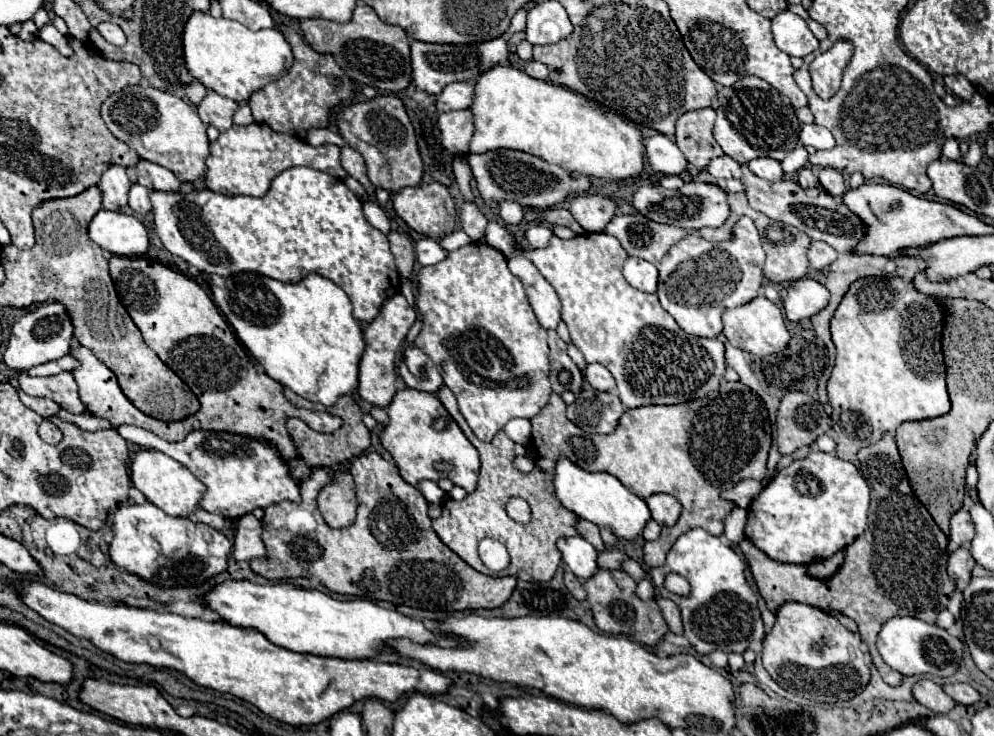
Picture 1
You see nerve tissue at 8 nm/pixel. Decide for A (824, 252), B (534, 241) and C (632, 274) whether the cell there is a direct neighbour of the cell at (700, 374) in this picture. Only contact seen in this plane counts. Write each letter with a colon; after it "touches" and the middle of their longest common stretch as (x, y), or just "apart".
A: apart
B: touches (543, 247)
C: touches (629, 283)

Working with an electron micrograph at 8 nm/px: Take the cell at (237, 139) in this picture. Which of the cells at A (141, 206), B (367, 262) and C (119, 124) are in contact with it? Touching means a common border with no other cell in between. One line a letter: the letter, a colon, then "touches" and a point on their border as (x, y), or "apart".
A: apart
B: touches (273, 180)
C: touches (205, 160)

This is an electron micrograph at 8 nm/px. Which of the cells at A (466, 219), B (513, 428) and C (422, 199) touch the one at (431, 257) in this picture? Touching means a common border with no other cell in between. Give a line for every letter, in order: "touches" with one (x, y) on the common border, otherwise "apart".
A: apart
B: apart
C: touches (432, 238)

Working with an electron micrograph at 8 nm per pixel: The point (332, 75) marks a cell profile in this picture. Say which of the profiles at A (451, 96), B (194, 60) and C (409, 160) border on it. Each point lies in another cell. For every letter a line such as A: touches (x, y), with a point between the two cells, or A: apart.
A: apart
B: touches (285, 71)
C: touches (342, 104)

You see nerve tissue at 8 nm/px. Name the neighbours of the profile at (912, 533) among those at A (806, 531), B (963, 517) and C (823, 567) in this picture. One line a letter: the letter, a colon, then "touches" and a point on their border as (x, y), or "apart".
A: touches (870, 491)
B: touches (946, 546)
C: touches (829, 575)

